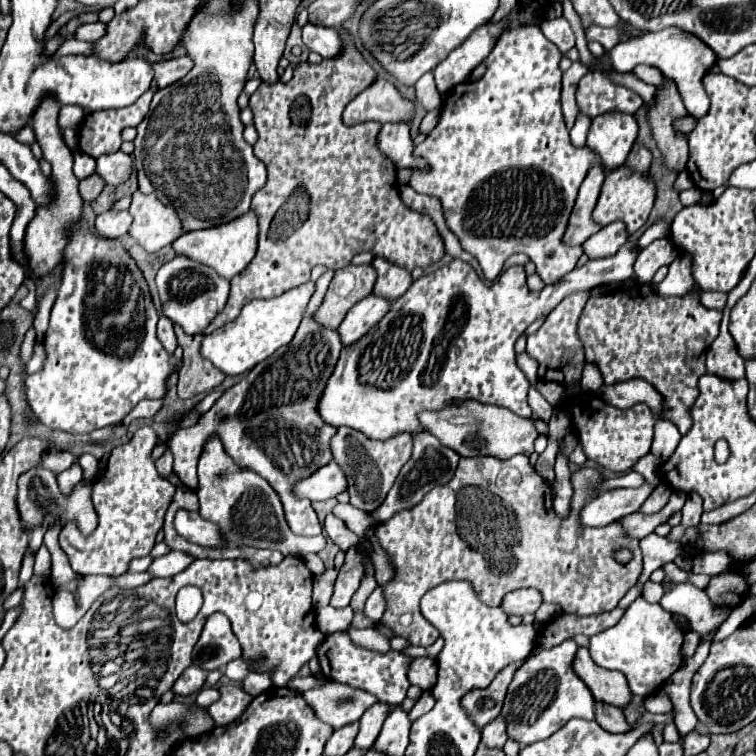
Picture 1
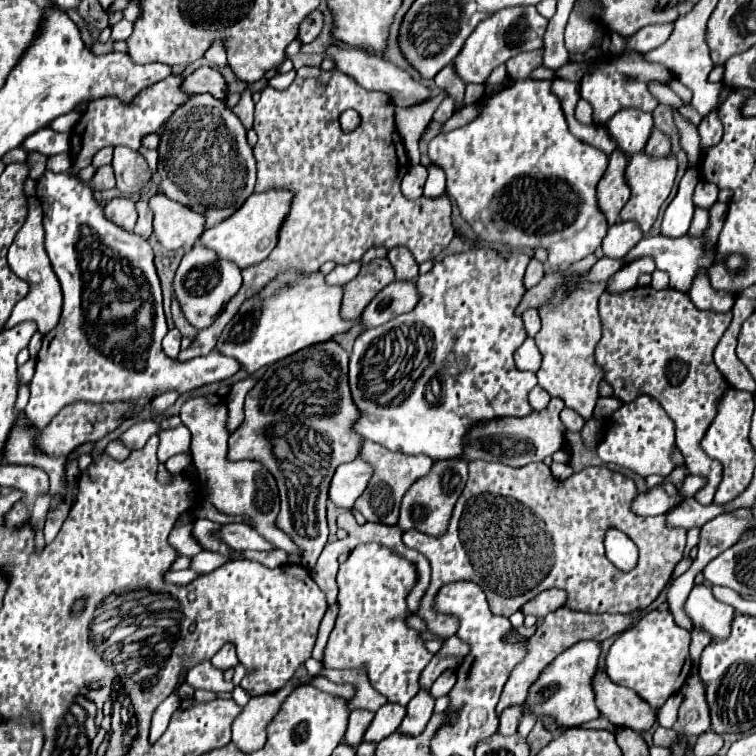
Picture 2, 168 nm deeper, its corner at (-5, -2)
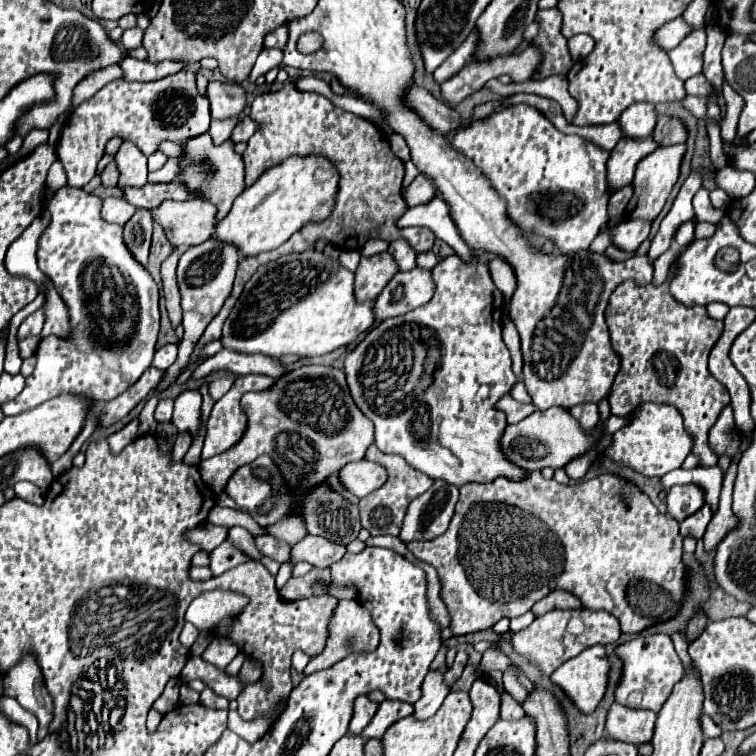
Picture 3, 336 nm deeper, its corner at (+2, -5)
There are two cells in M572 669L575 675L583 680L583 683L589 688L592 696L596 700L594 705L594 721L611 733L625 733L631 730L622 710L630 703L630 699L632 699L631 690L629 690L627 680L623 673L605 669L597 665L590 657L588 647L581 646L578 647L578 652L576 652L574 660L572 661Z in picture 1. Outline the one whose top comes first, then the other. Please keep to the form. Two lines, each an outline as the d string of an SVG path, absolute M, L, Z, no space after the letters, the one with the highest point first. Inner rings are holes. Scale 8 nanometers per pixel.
M578 647L572 669L589 688L595 700L622 709L630 703L632 693L623 673L597 665L590 657L588 647Z
M596 700L594 705L594 721L611 733L625 733L631 730L629 723L624 717L622 708L604 704L604 702L599 700Z

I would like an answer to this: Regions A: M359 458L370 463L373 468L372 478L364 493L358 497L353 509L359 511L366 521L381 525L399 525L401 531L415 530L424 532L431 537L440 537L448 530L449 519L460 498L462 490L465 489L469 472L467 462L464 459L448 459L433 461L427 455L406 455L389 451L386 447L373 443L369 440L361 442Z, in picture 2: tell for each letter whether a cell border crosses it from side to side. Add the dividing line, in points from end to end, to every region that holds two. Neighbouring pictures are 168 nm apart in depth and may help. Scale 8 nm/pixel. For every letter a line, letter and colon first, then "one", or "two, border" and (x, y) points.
A: two, border (435, 461), (428, 472), (418, 478), (403, 494), (400, 500), (398, 523)

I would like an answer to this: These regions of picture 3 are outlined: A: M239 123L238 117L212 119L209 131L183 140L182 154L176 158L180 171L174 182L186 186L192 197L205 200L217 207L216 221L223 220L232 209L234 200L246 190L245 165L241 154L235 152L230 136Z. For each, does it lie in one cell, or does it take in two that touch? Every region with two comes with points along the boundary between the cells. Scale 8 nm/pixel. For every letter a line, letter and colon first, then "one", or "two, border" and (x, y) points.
A: two, border (209, 131), (208, 133), (214, 142), (222, 142), (227, 138), (229, 139)

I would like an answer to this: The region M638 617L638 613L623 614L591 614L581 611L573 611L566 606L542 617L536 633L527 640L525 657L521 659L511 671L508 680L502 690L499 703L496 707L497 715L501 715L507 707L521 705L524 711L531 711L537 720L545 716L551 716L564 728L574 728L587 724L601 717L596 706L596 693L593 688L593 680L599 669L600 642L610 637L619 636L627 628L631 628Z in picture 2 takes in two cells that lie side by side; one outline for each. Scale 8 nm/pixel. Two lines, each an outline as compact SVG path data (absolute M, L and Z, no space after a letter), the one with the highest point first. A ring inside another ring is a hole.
M566 606L560 607L556 611L546 614L542 617L536 633L527 640L527 650L525 657L521 659L516 667L511 671L508 680L502 690L499 703L496 707L497 715L501 715L507 707L521 705L528 698L529 688L536 680L540 678L541 672L548 667L552 661L556 660L560 654L566 649L573 647L575 643L585 640L604 641L610 637L619 636L627 628L631 628L638 617L638 613L623 615L623 614L591 614L581 611L573 611Z
M585 640L566 649L544 669L544 672L541 672L540 678L532 684L532 688L529 688L523 710L533 712L537 720L551 716L564 728L578 727L601 717L596 706L596 693L593 688L596 672L600 670L598 667L600 648L600 642Z

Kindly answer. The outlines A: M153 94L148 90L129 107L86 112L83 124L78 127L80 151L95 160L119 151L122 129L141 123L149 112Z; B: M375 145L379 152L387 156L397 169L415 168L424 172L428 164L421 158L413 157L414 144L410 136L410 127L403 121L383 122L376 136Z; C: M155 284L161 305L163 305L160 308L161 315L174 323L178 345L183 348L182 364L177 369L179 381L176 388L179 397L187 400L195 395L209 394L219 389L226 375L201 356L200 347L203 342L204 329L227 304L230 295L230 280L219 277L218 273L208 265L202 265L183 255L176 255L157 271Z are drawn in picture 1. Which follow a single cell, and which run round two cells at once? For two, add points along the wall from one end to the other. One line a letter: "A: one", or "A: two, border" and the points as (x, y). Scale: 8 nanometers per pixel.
A: one
B: one
C: two, border (174, 324), (178, 324), (187, 333), (203, 334)

